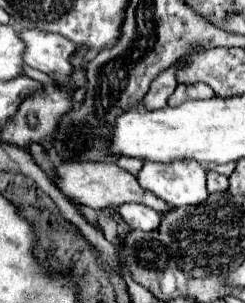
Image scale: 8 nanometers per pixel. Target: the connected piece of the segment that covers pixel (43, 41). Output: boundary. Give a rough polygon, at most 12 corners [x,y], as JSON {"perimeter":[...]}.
{"perimeter":[[42,30],[18,32],[24,64],[54,76],[72,74],[74,42]]}

